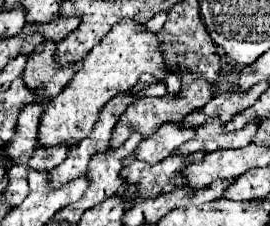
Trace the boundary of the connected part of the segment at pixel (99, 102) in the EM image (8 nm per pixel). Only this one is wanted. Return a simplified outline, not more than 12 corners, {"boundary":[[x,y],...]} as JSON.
{"boundary":[[109,31],[43,107],[39,147],[73,147],[113,95],[169,75],[157,35]]}

